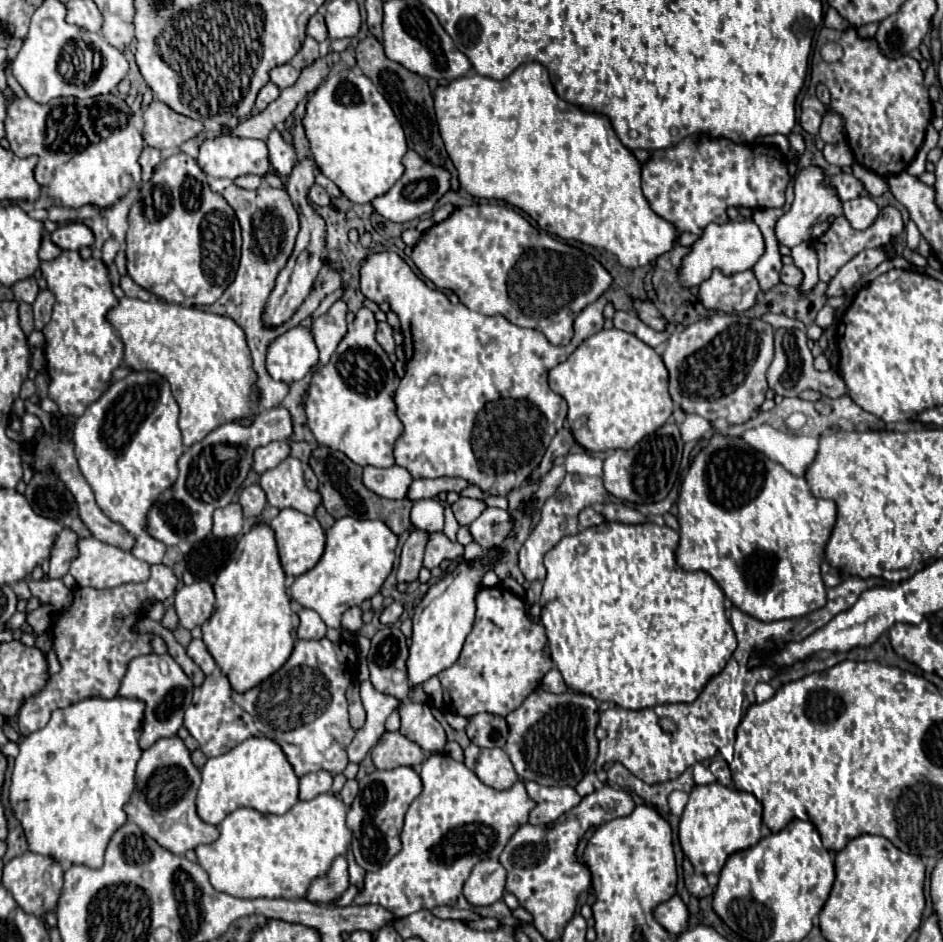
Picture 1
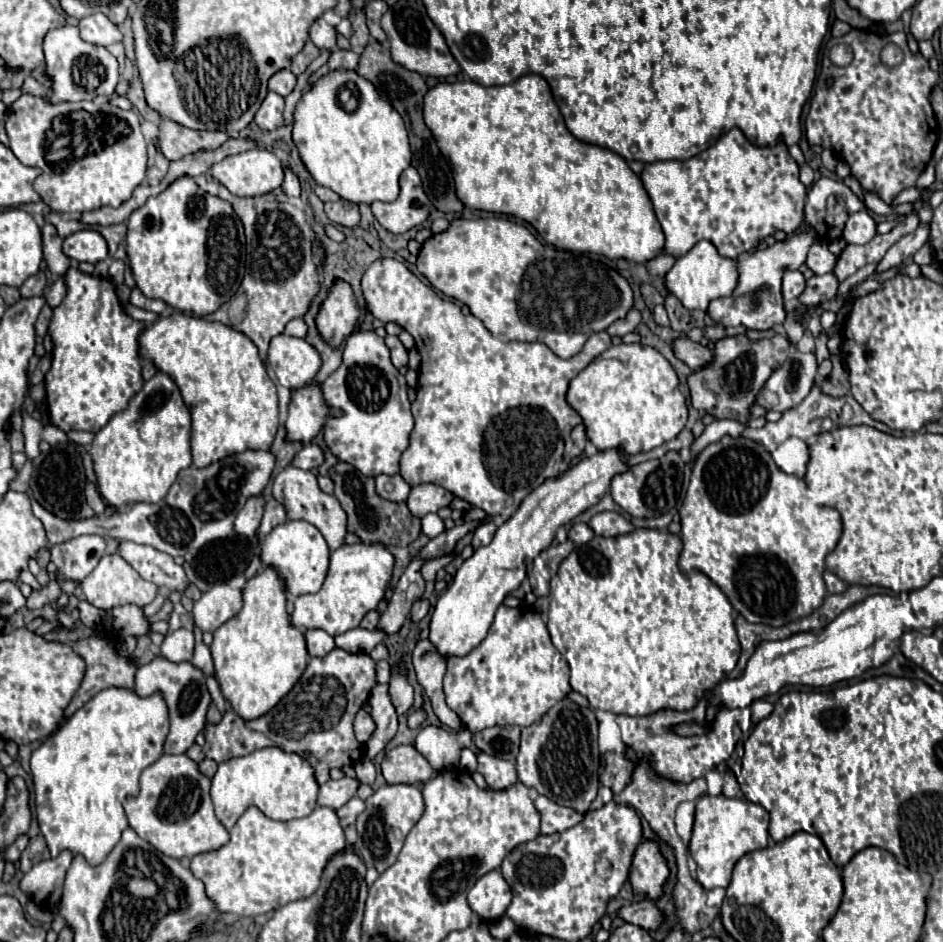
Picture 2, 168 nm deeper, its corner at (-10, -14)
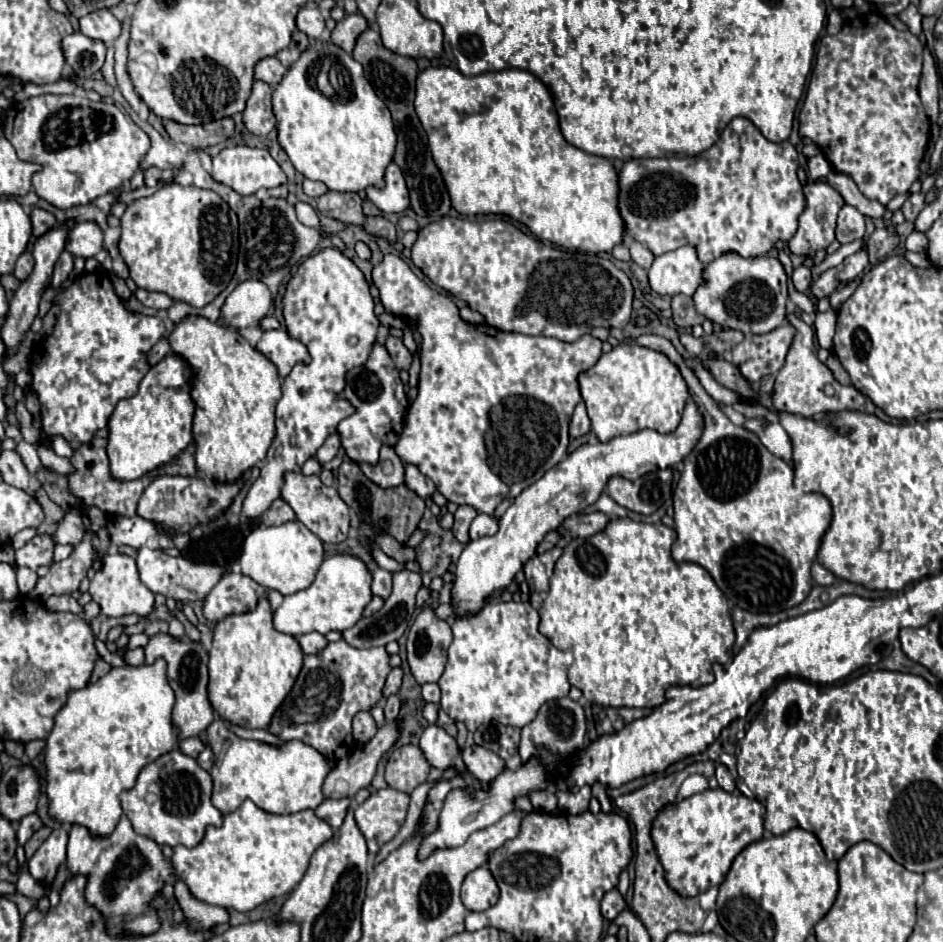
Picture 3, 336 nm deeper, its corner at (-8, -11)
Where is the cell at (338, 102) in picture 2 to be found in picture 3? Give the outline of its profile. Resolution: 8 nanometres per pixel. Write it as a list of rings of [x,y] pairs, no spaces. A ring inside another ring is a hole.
[[[315,40],[315,44],[287,68],[283,80],[273,88],[271,104],[277,118],[277,142],[287,152],[295,170],[305,178],[321,180],[329,190],[337,192],[361,192],[367,186],[383,186],[383,174],[393,160],[397,142],[393,120],[367,82],[361,64],[357,64],[349,52],[327,40]]]

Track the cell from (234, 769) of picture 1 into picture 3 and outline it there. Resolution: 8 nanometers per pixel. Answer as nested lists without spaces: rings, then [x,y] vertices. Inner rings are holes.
[[[221,718],[207,728],[207,740],[215,754],[215,764],[211,770],[213,806],[223,814],[237,810],[247,798],[271,814],[315,810],[325,800],[321,786],[333,766],[313,746],[301,740],[283,742],[281,748],[257,740],[243,740],[235,736]]]

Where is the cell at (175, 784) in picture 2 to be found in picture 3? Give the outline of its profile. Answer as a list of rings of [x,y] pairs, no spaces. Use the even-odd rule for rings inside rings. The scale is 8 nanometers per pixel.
[[[179,750],[167,752],[155,762],[147,764],[131,790],[125,790],[119,800],[123,814],[131,820],[137,834],[155,840],[157,844],[187,846],[193,848],[201,842],[207,826],[221,826],[223,814],[211,804],[213,780],[207,770],[203,770],[197,760],[185,756]]]

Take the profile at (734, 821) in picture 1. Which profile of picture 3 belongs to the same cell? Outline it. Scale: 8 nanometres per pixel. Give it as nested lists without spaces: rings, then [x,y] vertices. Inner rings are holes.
[[[723,788],[705,790],[681,802],[667,804],[665,808],[661,808],[657,820],[653,820],[651,838],[653,838],[657,858],[661,860],[661,866],[665,870],[665,880],[669,888],[673,888],[679,896],[699,896],[707,888],[719,886],[725,880],[735,856],[747,844],[763,838],[763,816],[765,816],[765,806],[761,802],[751,800],[743,794],[725,792]]]

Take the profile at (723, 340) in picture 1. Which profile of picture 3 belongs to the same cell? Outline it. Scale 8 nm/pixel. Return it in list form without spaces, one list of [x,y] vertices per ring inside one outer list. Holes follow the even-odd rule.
[[[787,322],[761,336],[745,336],[745,340],[733,348],[733,362],[739,364],[741,374],[751,382],[765,374],[775,374],[785,364],[793,336],[795,328]]]

